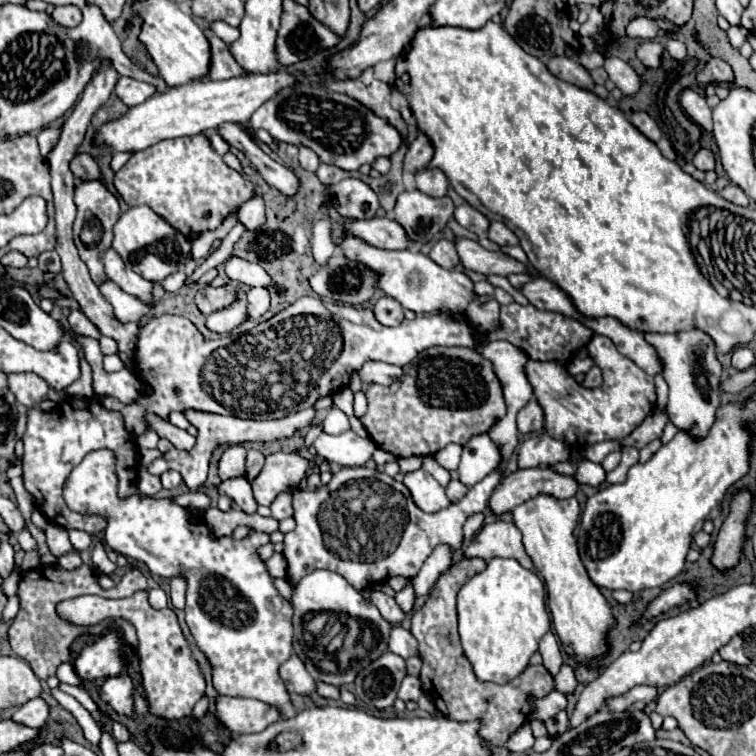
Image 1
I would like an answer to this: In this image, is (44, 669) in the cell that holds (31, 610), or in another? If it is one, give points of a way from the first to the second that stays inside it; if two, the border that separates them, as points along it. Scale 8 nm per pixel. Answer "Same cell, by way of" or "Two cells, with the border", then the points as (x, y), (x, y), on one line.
Same cell, by way of (40, 639)

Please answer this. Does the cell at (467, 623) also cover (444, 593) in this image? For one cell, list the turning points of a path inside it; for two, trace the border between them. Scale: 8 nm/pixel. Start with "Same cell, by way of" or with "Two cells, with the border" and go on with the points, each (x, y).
Two cells, with the border (487, 562), (485, 571), (474, 575), (460, 589), (457, 596), (460, 643), (462, 651), (470, 662), (476, 677)

